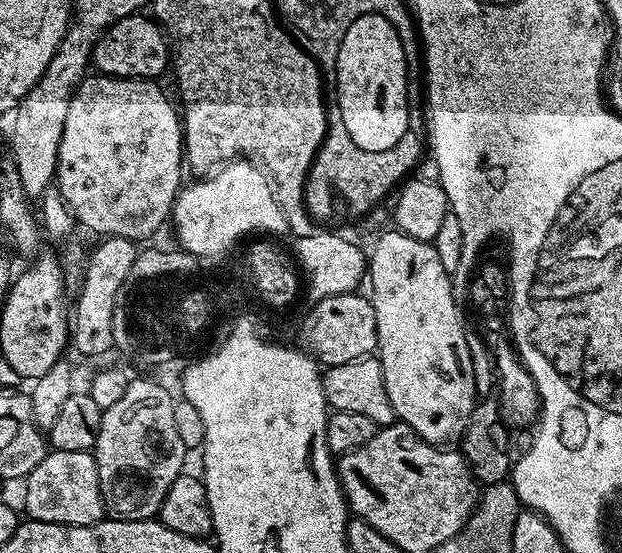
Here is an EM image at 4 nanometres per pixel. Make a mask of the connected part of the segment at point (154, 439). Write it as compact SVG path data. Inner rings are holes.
M137 378L130 379L127 386L127 394L123 394L123 398L119 398L119 402L115 402L115 406L104 409L101 414L101 425L99 426L99 438L97 439L97 446L95 455L97 458L97 474L99 476L99 486L101 487L101 501L105 503L105 511L110 517L118 520L152 520L160 513L161 503L163 498L167 498L167 490L171 490L171 482L175 482L177 476L182 475L185 464L185 455L187 449L183 442L180 441L179 433L175 430L175 410L173 405L175 403L174 397L169 397L169 392L161 384L156 384L153 380L137 380Z

